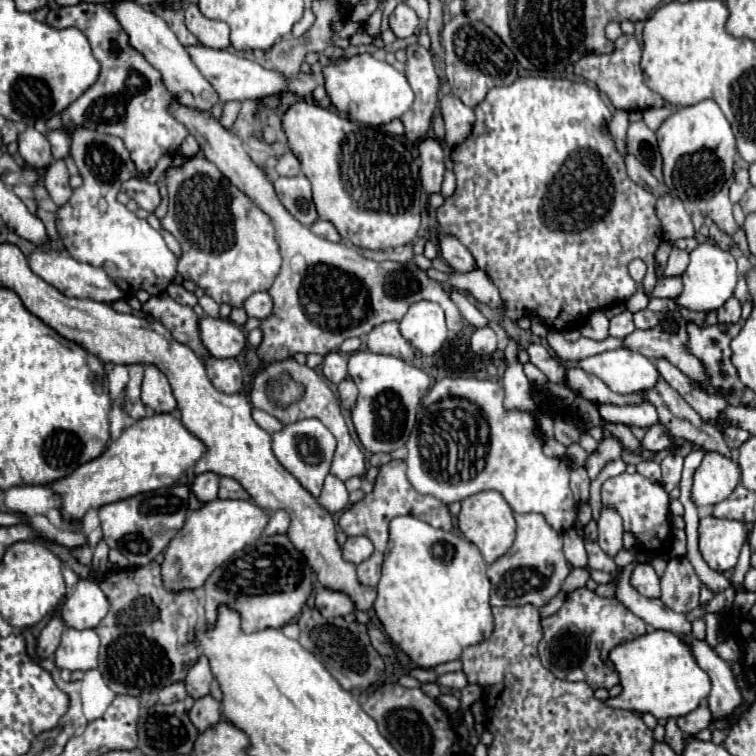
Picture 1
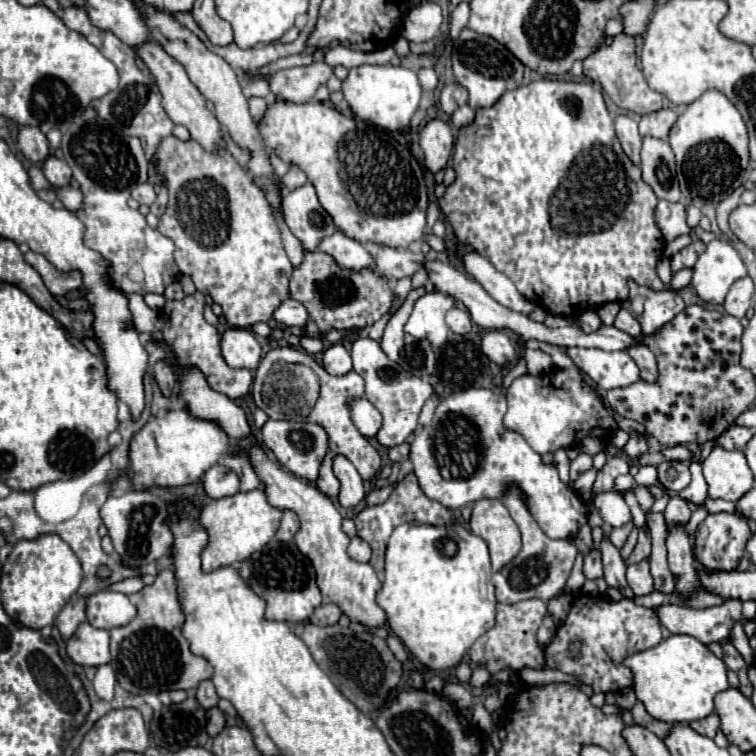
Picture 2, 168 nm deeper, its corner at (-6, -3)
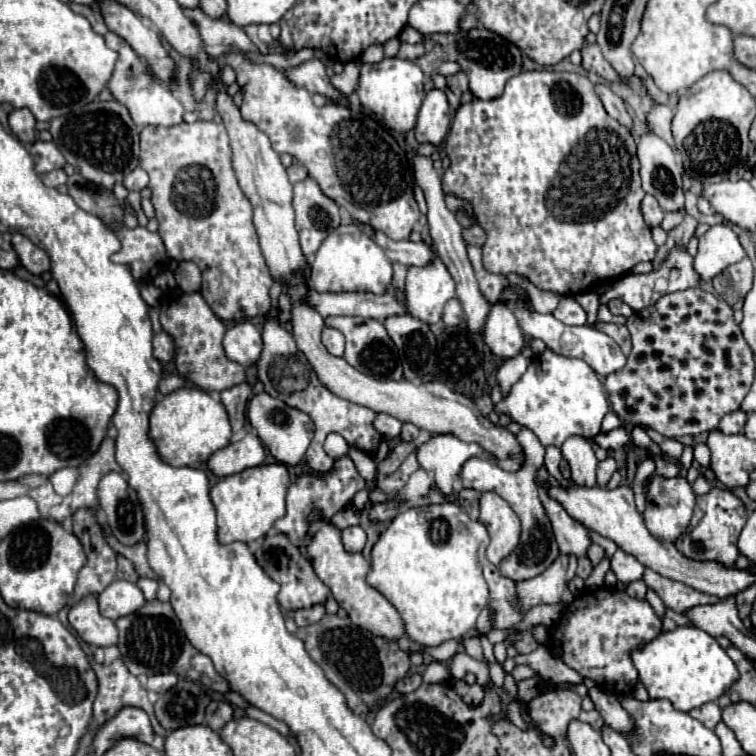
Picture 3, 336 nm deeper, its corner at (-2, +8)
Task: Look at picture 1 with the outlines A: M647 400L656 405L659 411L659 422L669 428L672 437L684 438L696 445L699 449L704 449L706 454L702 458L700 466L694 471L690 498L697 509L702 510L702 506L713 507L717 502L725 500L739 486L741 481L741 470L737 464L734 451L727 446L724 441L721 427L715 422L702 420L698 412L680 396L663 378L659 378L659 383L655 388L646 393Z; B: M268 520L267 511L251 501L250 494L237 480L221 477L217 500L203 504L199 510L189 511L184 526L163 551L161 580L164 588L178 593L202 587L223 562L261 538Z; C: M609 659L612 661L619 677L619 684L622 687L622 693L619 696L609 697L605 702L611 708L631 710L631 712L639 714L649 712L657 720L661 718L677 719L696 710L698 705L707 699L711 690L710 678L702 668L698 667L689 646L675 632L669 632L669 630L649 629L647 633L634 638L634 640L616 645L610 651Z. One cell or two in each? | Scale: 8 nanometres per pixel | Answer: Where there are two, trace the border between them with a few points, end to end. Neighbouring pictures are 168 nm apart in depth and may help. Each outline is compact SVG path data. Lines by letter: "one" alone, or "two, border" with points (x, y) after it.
A: two, border (706, 452), (717, 451), (726, 457), (734, 458)
B: two, border (218, 498), (241, 498), (250, 501)
C: one

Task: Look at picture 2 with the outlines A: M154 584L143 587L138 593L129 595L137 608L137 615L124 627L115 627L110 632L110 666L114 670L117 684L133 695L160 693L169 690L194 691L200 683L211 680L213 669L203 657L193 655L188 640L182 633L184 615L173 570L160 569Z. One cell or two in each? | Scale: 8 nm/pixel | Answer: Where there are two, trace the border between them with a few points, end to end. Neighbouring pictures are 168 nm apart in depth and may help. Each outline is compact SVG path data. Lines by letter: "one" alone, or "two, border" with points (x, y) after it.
A: one

